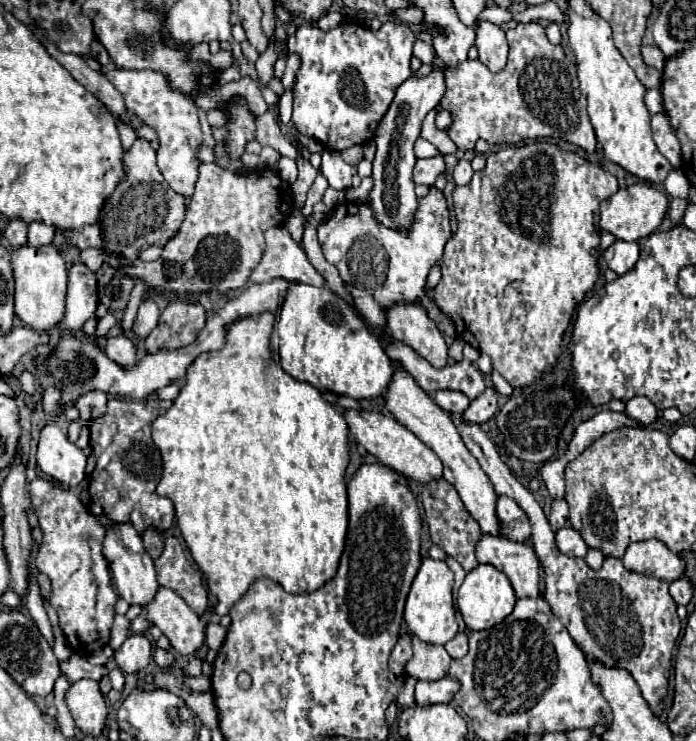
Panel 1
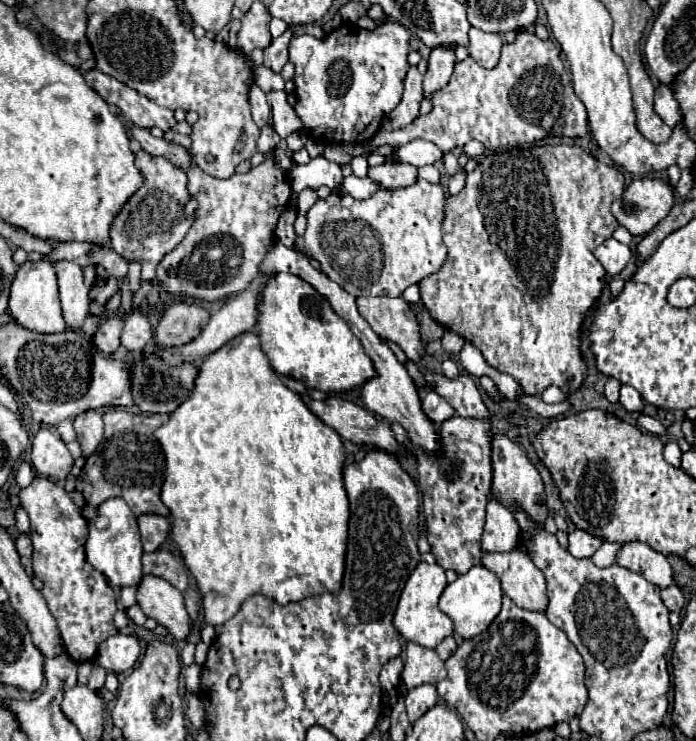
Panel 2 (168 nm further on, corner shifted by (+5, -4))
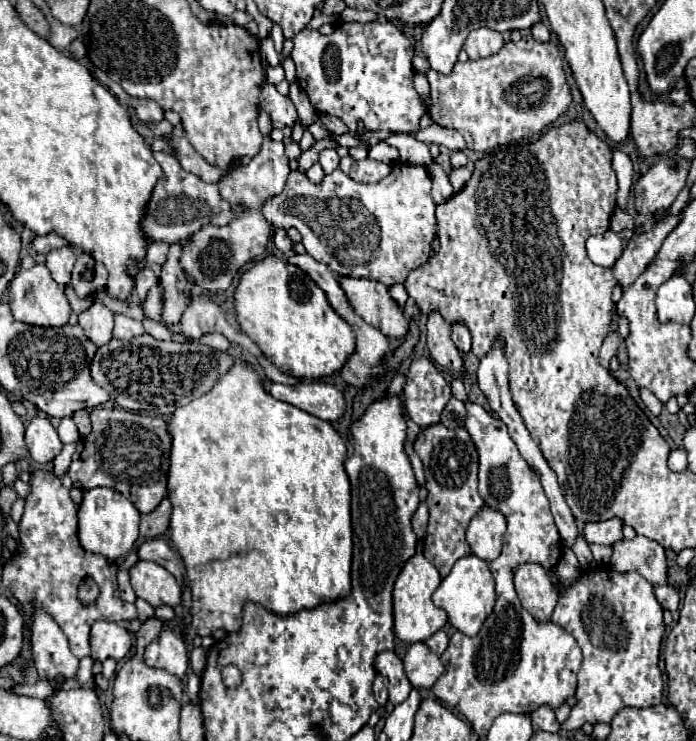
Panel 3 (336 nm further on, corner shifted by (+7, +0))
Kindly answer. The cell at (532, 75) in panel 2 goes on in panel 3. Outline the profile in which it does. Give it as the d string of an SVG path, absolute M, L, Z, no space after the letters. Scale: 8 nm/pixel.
M523 35L519 43L505 43L499 53L487 59L457 63L449 75L429 69L426 77L431 96L427 113L433 123L459 131L467 147L479 153L487 153L507 141L533 137L565 115L573 103L559 47L541 43L533 35Z

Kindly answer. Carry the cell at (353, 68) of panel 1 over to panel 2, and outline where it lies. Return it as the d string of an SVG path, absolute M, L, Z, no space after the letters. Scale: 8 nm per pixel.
M345 23L333 29L323 39L311 35L299 35L291 39L289 61L295 65L295 111L301 117L305 131L321 143L365 143L371 141L379 131L385 115L389 115L403 97L403 81L409 69L407 55L411 51L409 31L399 23L383 23L373 31L361 29L359 25Z

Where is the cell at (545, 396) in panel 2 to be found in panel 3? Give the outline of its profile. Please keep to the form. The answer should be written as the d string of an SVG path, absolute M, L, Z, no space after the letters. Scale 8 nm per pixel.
M455 323L453 325L453 343L455 343L455 347L463 353L463 355L467 355L467 353L471 353L471 335L469 335L469 329L467 329L467 325L463 325L463 323Z

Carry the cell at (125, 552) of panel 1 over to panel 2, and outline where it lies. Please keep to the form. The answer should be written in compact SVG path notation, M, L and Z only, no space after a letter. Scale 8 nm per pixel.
M107 499L97 507L97 515L89 521L89 537L85 543L87 561L101 571L113 587L137 587L141 583L141 539L137 529L137 517L123 499Z

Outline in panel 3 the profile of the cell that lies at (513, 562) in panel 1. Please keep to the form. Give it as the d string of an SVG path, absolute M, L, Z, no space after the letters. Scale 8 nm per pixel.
M523 563L513 571L513 581L521 605L537 621L549 621L555 609L555 589L551 587L547 569L537 563Z

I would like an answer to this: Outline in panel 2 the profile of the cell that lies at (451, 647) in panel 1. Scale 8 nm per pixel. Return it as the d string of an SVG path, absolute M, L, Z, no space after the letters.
M453 637L443 639L443 641L435 647L437 655L439 655L443 661L447 661L447 659L453 655L453 651L455 651L455 649L457 649L457 643L455 643L455 639L453 639Z

